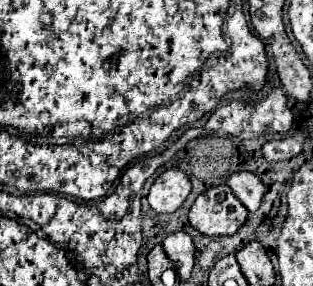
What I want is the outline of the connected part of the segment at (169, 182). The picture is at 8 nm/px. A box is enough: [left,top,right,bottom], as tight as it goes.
[147,167,191,213]

